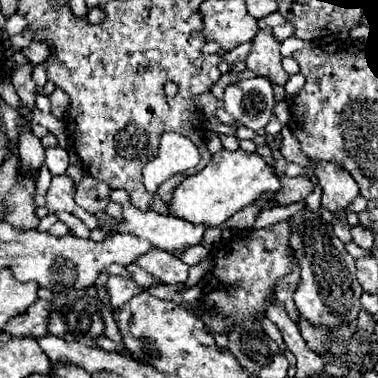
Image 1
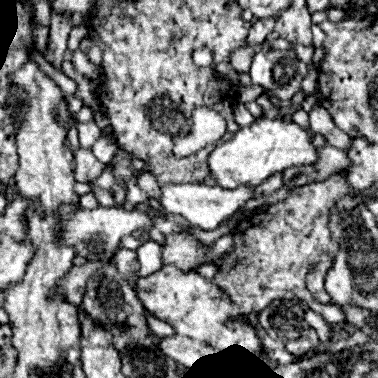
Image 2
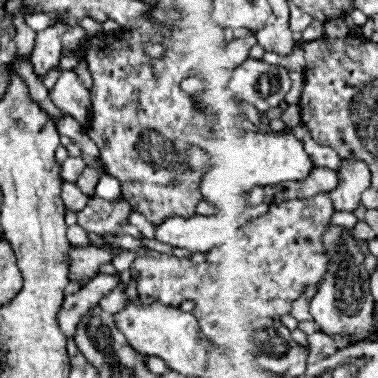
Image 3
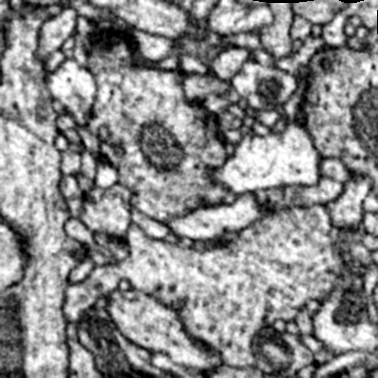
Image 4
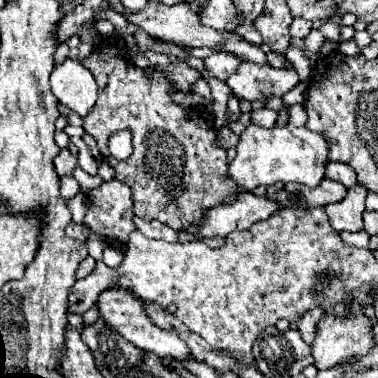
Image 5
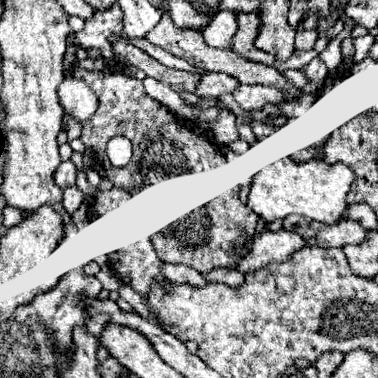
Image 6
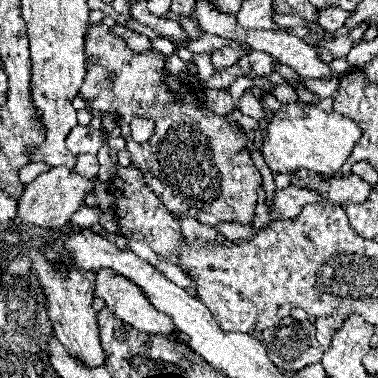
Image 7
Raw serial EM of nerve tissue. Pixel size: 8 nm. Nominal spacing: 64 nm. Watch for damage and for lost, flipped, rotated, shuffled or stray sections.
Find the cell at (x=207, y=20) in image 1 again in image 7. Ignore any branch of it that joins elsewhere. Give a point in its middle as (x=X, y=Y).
(x=233, y=3)

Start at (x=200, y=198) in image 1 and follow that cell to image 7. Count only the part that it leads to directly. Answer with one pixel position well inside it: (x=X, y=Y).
(x=301, y=136)

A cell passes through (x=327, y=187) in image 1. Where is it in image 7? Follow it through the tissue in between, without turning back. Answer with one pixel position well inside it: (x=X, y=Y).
(x=365, y=219)

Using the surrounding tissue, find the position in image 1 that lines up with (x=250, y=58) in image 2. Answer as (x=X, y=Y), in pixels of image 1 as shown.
(x=220, y=86)

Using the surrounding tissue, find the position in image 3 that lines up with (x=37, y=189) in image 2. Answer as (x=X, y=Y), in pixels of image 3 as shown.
(x=22, y=222)

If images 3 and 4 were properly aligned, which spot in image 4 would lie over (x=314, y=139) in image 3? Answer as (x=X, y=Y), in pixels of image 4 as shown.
(x=315, y=146)

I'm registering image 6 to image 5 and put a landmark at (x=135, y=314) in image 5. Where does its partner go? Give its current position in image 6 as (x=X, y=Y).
(x=151, y=351)

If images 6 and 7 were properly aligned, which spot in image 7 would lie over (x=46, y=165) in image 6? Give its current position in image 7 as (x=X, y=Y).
(x=63, y=127)

